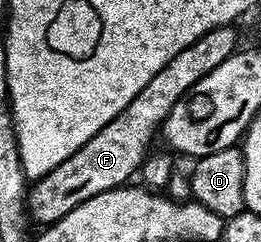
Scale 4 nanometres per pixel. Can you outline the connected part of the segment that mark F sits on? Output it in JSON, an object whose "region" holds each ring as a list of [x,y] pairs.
{"region":[[[233,26],[217,27],[208,33],[204,33],[192,45],[180,49],[119,115],[112,117],[96,137],[92,137],[68,161],[60,161],[52,173],[44,173],[42,179],[33,180],[29,184],[26,192],[26,210],[29,218],[38,222],[38,225],[49,225],[60,221],[64,213],[72,213],[76,205],[88,201],[88,197],[96,197],[96,193],[108,193],[108,189],[116,189],[129,184],[130,179],[139,174],[142,170],[142,162],[146,160],[147,155],[151,154],[152,147],[150,142],[162,130],[162,123],[172,113],[172,105],[180,101],[216,65],[224,65],[228,57],[239,50],[238,35],[234,32]]]}

